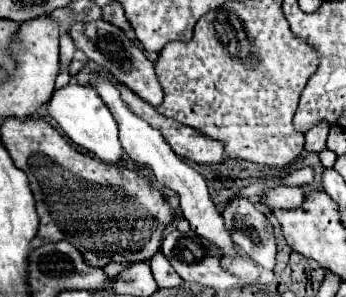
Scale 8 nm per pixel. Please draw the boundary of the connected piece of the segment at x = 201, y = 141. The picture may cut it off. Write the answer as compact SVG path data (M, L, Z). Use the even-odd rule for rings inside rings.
M111 78L111 82L119 88L121 100L125 100L129 110L135 112L139 118L143 118L151 128L159 130L163 134L165 142L171 146L171 150L177 156L181 156L185 160L193 160L197 164L221 164L223 162L221 142L209 140L205 134L161 116L151 104L145 104L141 98L137 98L133 92L129 92L129 88L117 84L117 80L113 80L113 78Z

